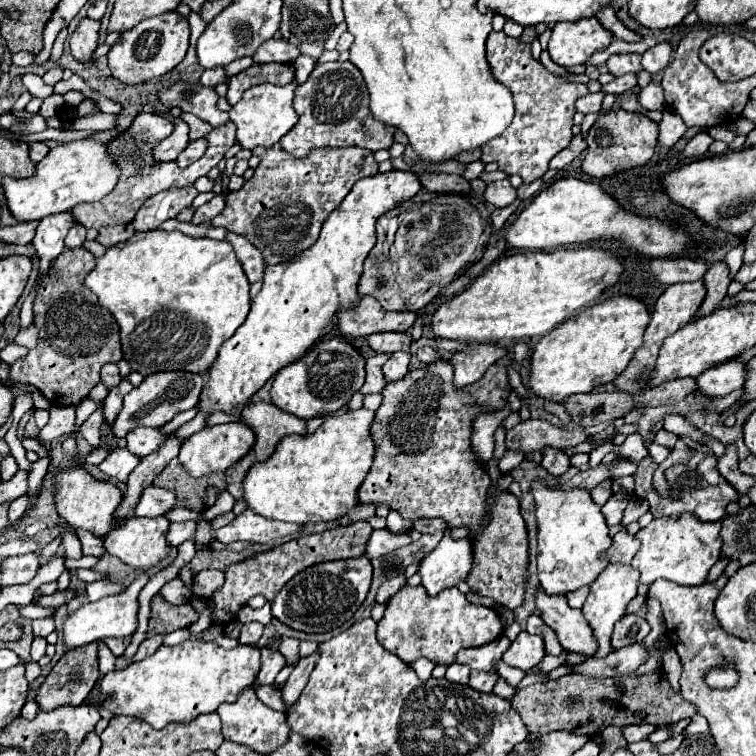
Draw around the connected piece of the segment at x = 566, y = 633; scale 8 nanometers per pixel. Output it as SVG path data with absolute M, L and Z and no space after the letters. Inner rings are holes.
M540 588L536 608L542 610L542 620L558 634L564 650L582 654L586 658L592 658L596 654L598 644L592 636L592 628L580 610L572 610L568 606L564 596L546 596Z

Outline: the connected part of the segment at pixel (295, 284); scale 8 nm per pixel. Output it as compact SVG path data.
M392 170L362 178L342 204L326 218L320 238L314 246L292 260L268 266L262 290L252 298L252 308L238 332L228 338L212 362L198 412L232 414L236 406L246 406L278 370L300 360L320 338L330 334L336 324L336 312L348 310L360 302L358 280L368 252L376 244L374 224L378 216L410 200L420 190L414 172Z

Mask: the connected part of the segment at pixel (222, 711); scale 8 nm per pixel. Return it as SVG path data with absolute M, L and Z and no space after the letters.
M252 688L244 690L234 704L220 704L216 712L222 718L222 734L224 734L226 740L232 740L236 744L244 744L244 746L248 746L248 748L252 748L252 750L256 750L260 754L274 752L278 746L286 744L286 740L290 736L286 714L264 706L256 698Z

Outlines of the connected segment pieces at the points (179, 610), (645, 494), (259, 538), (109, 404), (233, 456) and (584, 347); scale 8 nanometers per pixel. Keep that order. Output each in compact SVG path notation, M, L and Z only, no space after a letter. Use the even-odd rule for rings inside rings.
M156 594L150 602L152 616L150 616L150 626L146 632L146 638L152 638L156 634L168 634L180 628L188 628L198 620L198 612L192 608L190 602L182 606L172 606L162 598L162 594Z
M694 450L692 458L688 464L678 464L672 466L668 470L664 470L664 476L668 480L668 484L680 494L678 500L666 500L662 496L658 496L652 488L652 474L658 468L658 464L648 456L638 464L638 472L634 474L636 480L636 496L646 500L652 506L652 514L654 518L662 518L662 516L676 516L682 512L690 512L694 516L698 516L700 520L706 522L716 522L722 520L726 514L726 506L730 502L738 502L738 492L720 476L718 468L716 468L716 456L714 454L706 454L700 450Z
M246 510L240 514L234 522L228 526L216 530L214 538L220 540L222 544L232 544L232 542L270 542L276 538L292 538L300 530L298 524L288 524L280 520L264 520L260 514Z
M122 380L118 386L114 386L110 392L108 392L108 396L106 396L106 400L104 400L104 404L102 404L102 414L104 414L104 422L114 422L116 420L116 416L118 416L118 412L122 410L122 398L132 390L134 386L128 382L128 380Z
M242 422L218 424L212 428L204 428L198 434L194 434L190 440L186 440L180 448L178 458L194 478L210 474L210 472L218 472L218 470L224 472L232 464L236 464L236 460L240 460L242 456L248 454L248 448L252 448L252 440L254 440L252 430Z
M628 296L610 298L606 302L600 302L592 308L582 310L574 320L568 320L556 326L552 332L548 332L548 336L542 336L540 342L534 346L530 354L530 366L528 366L528 386L538 398L548 398L552 402L564 402L572 394L592 392L594 388L612 382L616 376L624 372L634 352L642 346L642 334L648 322L650 322L650 314L646 306L640 300L628 298Z

